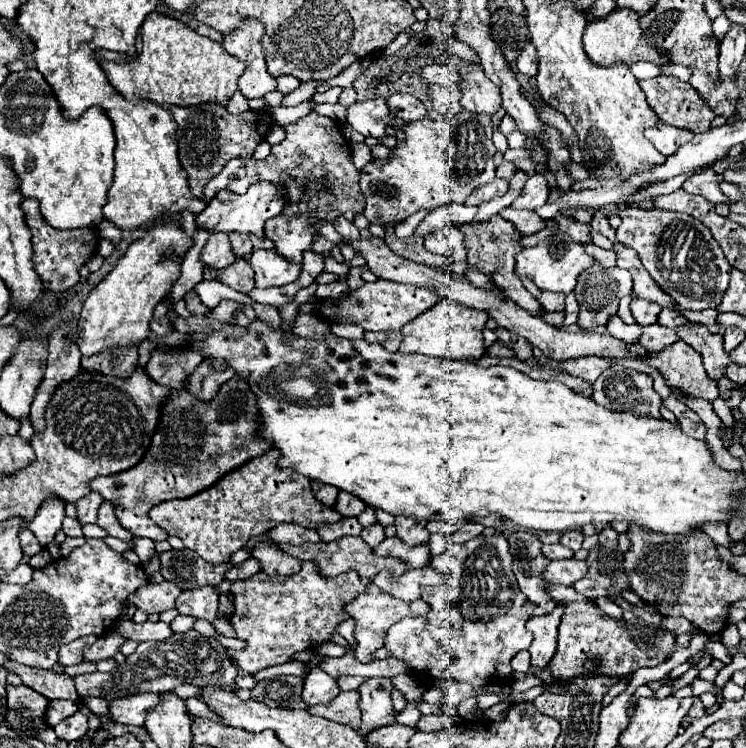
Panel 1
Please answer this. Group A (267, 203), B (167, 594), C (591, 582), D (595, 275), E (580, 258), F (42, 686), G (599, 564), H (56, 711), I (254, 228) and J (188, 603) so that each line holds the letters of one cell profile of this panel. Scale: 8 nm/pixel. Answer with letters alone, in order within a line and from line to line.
A I
B
C G
D
E
F
H
J

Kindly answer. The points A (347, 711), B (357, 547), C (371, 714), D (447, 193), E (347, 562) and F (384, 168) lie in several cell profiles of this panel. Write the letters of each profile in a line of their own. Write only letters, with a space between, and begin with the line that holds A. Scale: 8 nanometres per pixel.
A
B E
C
D F

